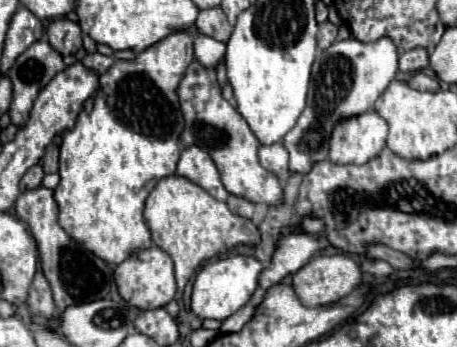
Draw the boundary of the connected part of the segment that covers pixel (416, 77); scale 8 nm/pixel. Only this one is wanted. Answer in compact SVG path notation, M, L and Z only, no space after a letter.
M416 72L412 74L412 78L408 80L408 84L416 90L428 90L428 92L440 92L440 84L436 78L430 78L426 76L424 72Z

